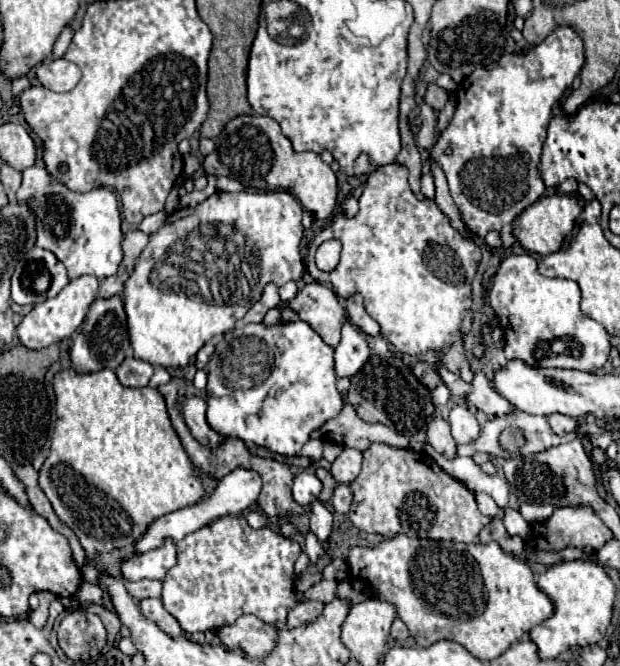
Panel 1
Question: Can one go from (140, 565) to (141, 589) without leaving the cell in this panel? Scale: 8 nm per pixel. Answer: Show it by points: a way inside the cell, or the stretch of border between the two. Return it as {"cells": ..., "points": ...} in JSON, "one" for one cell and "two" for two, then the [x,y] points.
{"cells":"two","points":[[123,580],[137,581],[149,579],[162,581]]}

